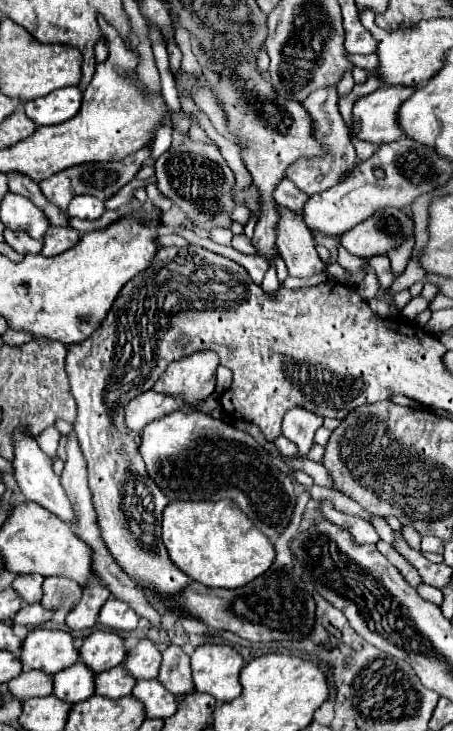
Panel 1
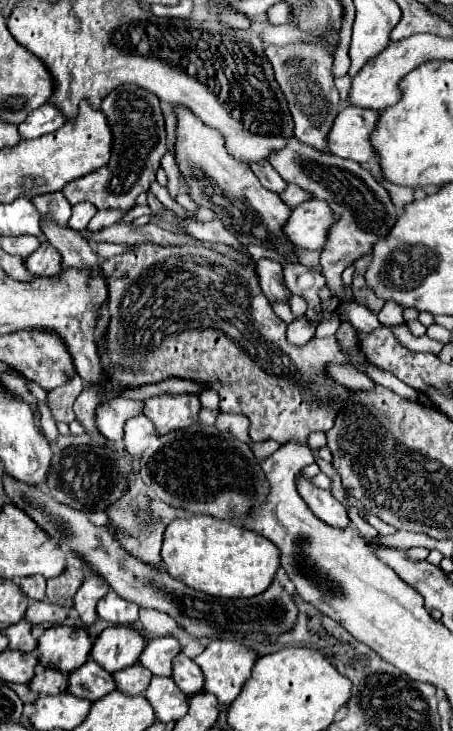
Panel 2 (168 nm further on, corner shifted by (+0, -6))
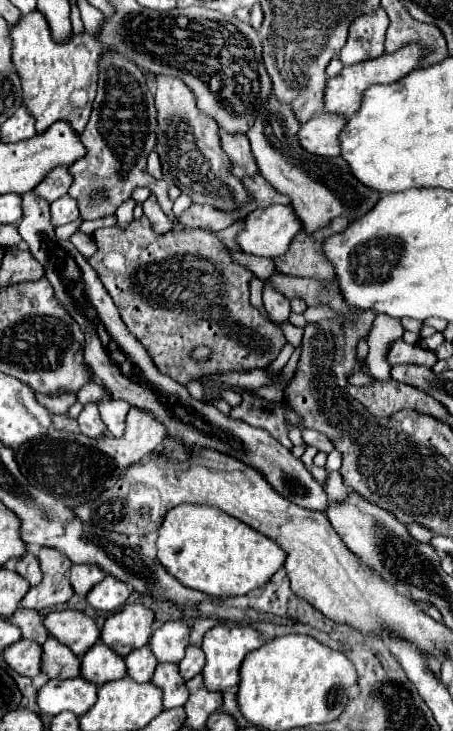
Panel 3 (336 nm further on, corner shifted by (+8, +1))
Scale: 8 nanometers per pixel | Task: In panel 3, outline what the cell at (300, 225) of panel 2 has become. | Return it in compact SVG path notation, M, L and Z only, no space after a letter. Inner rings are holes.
M269 205L245 217L245 229L239 233L237 243L245 253L273 259L285 255L301 231L303 223L291 205Z

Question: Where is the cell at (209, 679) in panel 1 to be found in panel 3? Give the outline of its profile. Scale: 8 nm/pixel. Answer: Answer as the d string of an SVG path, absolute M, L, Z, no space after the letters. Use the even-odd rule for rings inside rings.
M215 625L213 629L209 629L203 637L201 649L205 653L205 667L203 667L203 681L205 687L209 691L227 691L227 689L235 689L237 681L239 681L239 667L241 661L245 659L245 655L249 651L255 651L261 647L259 641L259 633L255 627L251 625L241 625L241 627L233 627L233 625Z

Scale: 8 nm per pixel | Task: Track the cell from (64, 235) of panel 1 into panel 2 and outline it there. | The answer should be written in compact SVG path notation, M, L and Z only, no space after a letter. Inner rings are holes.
M41 242L41 246L25 258L25 268L33 276L55 276L61 272L61 256L51 244Z

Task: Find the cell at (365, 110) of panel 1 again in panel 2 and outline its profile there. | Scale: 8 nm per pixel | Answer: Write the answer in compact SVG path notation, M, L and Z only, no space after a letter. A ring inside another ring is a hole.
M343 108L327 134L327 150L339 158L351 158L359 164L371 162L375 156L369 144L369 132L373 132L377 116L379 112L363 108Z

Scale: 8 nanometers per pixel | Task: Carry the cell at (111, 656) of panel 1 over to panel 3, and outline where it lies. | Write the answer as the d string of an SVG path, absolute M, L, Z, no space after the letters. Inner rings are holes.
M139 603L125 605L121 611L111 613L103 623L101 643L105 643L117 655L127 657L131 651L147 645L151 637L151 625L153 625L151 609Z

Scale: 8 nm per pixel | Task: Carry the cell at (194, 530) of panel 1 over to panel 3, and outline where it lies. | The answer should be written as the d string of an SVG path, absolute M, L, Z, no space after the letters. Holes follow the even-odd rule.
M179 505L171 509L157 537L159 563L185 587L203 591L211 597L245 595L253 587L263 585L285 563L285 551L265 537L249 529L243 521L205 505Z

